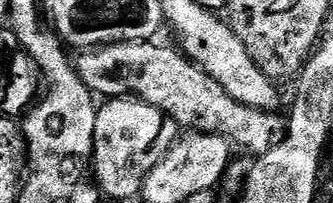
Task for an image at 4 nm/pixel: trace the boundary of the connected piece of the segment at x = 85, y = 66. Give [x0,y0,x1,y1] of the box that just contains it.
[74,42,287,158]

